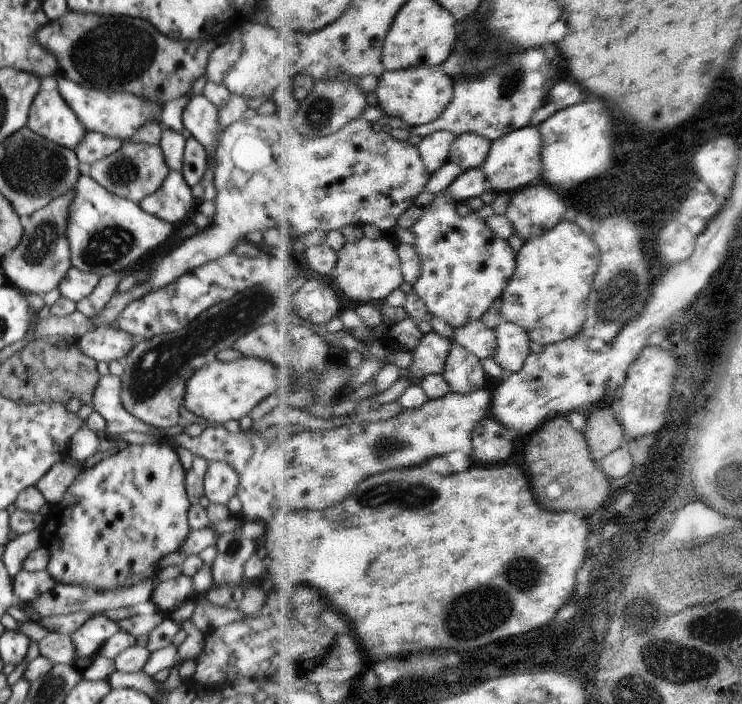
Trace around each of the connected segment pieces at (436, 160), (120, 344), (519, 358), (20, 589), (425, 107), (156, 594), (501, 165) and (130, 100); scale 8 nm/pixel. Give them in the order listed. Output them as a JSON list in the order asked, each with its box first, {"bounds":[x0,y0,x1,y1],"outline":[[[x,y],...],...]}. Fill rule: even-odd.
[{"bounds":[420,130,458,174],"outline":[[[441,130],[423,139],[420,149],[431,174],[450,162],[450,151],[452,151],[453,144],[458,140],[458,137],[458,133]]]},{"bounds":[78,325,138,361],"outline":[[[103,325],[78,339],[80,350],[95,361],[124,360],[138,341],[117,326]]]},{"bounds":[493,321,533,375],"outline":[[[503,321],[495,331],[499,345],[497,354],[493,358],[509,375],[520,372],[533,355],[530,333],[522,325],[510,321]]]},{"bounds":[11,570,58,603],"outline":[[[21,570],[11,579],[11,583],[13,584],[13,593],[23,603],[36,600],[45,592],[52,591],[58,584],[46,570],[32,572]]]},{"bounds":[376,66,455,128],"outline":[[[440,66],[386,71],[376,93],[386,115],[400,118],[413,128],[429,125],[444,115],[454,100],[455,91],[454,79]]]},{"bounds":[151,572,192,615],"outline":[[[182,572],[180,576],[173,579],[159,581],[153,588],[151,600],[157,610],[169,615],[184,601],[192,599],[190,592],[192,592],[192,577]]]},{"bounds":[482,127,545,196],"outline":[[[524,127],[493,141],[490,156],[482,166],[491,182],[492,190],[512,196],[532,184],[542,182],[545,172],[544,150],[545,136],[540,127]]]},{"bounds":[57,75,164,141],"outline":[[[59,75],[57,82],[59,93],[74,111],[78,120],[84,125],[86,131],[94,131],[121,141],[130,141],[139,128],[151,121],[160,122],[164,105],[158,101],[152,102],[147,98],[127,92],[107,93],[89,89]]]}]

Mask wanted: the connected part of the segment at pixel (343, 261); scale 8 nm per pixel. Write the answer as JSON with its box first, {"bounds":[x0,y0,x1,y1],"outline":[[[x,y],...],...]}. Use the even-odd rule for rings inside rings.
{"bounds":[330,238,405,303],"outline":[[[365,238],[358,244],[347,243],[339,251],[338,266],[331,272],[330,278],[336,280],[336,287],[350,298],[364,303],[381,303],[397,291],[404,282],[405,269],[399,248],[385,238]]]}

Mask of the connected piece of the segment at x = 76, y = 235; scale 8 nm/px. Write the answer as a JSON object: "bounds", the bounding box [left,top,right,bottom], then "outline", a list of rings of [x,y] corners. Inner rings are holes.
{"bounds":[66,174,172,277],"outline":[[[81,174],[75,184],[75,197],[69,204],[66,227],[72,267],[103,277],[128,269],[144,254],[160,246],[172,234],[172,225],[148,214],[138,203],[115,195],[91,176]]]}

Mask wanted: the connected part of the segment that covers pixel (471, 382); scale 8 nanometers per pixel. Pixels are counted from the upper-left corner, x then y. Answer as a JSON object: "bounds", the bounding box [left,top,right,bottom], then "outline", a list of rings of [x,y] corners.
{"bounds":[443,343,491,395],"outline":[[[454,343],[446,372],[443,374],[448,379],[452,391],[467,395],[491,386],[491,379],[480,359],[464,345]]]}

